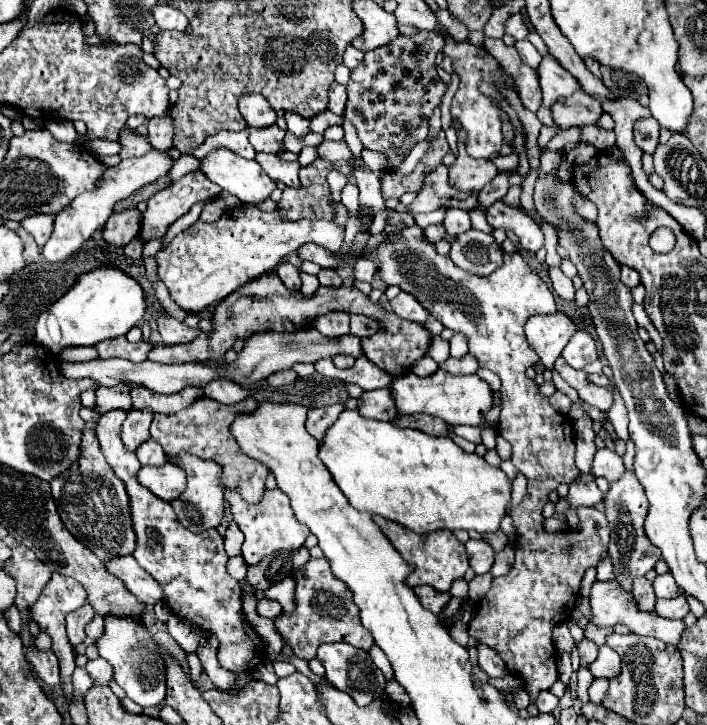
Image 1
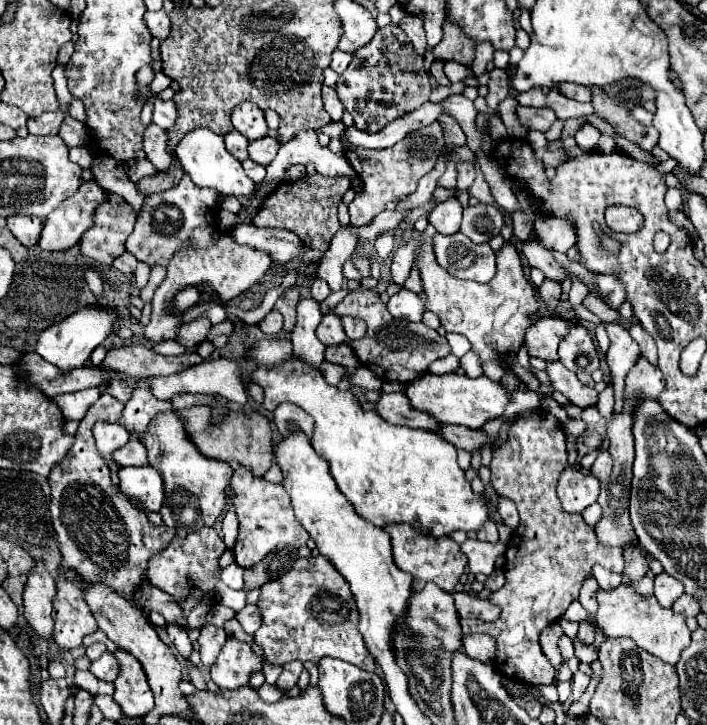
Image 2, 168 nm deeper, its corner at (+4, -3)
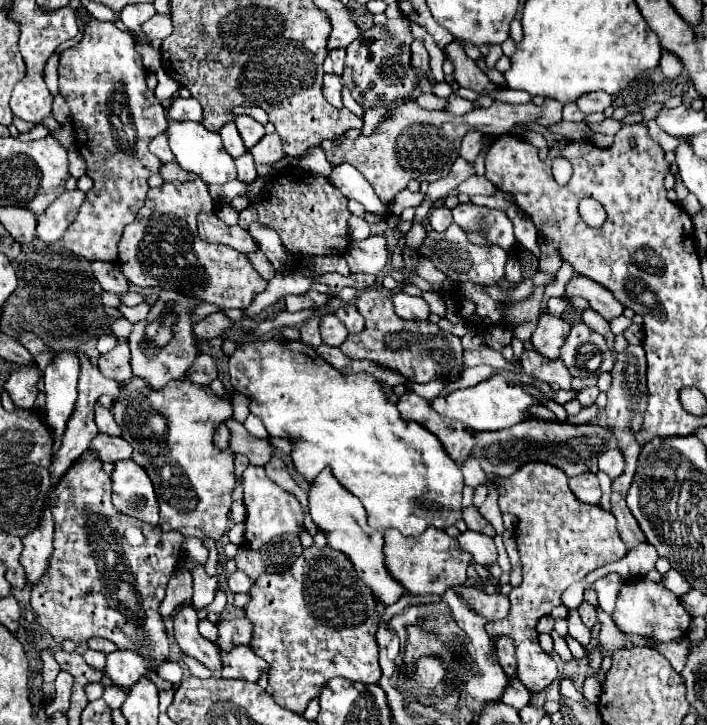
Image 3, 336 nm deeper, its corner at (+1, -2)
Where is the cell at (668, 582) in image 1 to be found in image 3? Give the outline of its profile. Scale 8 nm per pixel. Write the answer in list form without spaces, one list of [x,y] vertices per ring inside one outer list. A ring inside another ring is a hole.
[[[668,570],[668,572],[662,576],[662,584],[664,584],[670,592],[674,592],[676,596],[682,596],[682,594],[686,594],[686,592],[690,590],[688,582],[684,580],[684,576],[682,576],[680,572],[676,572],[676,570]]]

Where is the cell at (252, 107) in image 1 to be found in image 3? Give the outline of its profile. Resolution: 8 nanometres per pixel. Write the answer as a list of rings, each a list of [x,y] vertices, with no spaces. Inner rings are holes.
[[[240,114],[234,120],[234,124],[236,124],[236,128],[238,128],[238,132],[240,132],[246,148],[252,148],[266,134],[264,126],[260,122],[256,122],[252,116],[246,116],[246,114]]]

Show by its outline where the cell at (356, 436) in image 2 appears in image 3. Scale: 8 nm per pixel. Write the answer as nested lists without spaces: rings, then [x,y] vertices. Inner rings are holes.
[[[268,340],[268,342],[250,342],[250,344],[242,344],[242,346],[236,348],[236,352],[230,356],[230,382],[232,382],[232,386],[234,386],[236,392],[246,394],[248,398],[252,398],[250,412],[252,412],[254,416],[258,416],[258,418],[264,422],[264,426],[266,426],[266,430],[268,430],[270,436],[282,436],[282,438],[286,436],[286,438],[292,440],[294,448],[292,448],[292,454],[290,454],[290,456],[292,456],[292,460],[294,460],[296,470],[310,482],[310,480],[314,480],[314,476],[316,476],[322,468],[330,466],[330,468],[332,468],[332,474],[338,478],[338,482],[340,482],[348,492],[352,492],[356,498],[360,498],[362,506],[364,506],[366,512],[368,512],[368,524],[370,524],[372,528],[376,528],[376,530],[396,528],[396,530],[400,530],[404,536],[418,536],[418,534],[422,534],[428,526],[434,526],[434,528],[444,530],[444,528],[448,528],[448,526],[454,526],[458,520],[462,520],[462,508],[464,508],[464,506],[462,506],[464,476],[462,476],[460,466],[458,466],[452,458],[448,458],[448,452],[444,450],[442,442],[440,442],[428,428],[424,428],[422,424],[406,422],[406,420],[400,418],[396,406],[392,406],[392,404],[386,400],[386,396],[384,396],[384,392],[382,392],[382,386],[380,386],[372,376],[366,376],[366,374],[358,374],[358,376],[340,374],[340,372],[334,370],[328,362],[324,362],[324,360],[316,354],[316,350],[314,350],[312,346],[308,346],[308,344],[304,344],[304,342],[292,342],[292,340],[290,340],[290,342],[286,342],[286,340],[284,340],[284,342],[278,342],[278,340]]]

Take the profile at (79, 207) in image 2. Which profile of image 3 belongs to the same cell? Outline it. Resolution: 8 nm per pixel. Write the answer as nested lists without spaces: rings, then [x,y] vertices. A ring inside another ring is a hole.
[[[78,188],[64,192],[60,198],[56,198],[56,202],[52,202],[52,206],[48,206],[48,210],[38,218],[38,238],[42,242],[58,242],[64,236],[66,228],[76,220],[84,200],[86,192]]]

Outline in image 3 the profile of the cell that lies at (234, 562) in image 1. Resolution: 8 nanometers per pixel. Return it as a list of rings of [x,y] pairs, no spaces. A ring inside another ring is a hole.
[[[240,570],[234,572],[234,574],[228,578],[228,588],[230,588],[232,592],[248,592],[250,586],[252,586],[250,578],[248,578],[244,572],[240,572]]]

